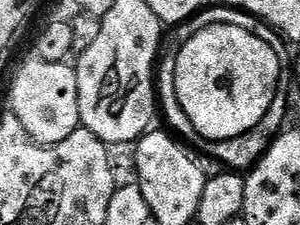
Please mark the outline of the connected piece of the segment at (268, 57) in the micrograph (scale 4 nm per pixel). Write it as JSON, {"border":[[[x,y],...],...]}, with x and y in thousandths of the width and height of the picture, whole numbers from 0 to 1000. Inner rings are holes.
{"border":[[[687,111],[673,120],[663,147],[647,147],[620,182],[620,204],[593,236],[593,258],[573,271],[580,298],[580,364],[587,369],[587,422],[600,440],[600,476],[613,476],[613,511],[627,511],[627,529],[640,547],[640,564],[660,556],[660,591],[687,591],[693,600],[720,600],[723,609],[757,609],[777,591],[810,591],[820,573],[853,564],[887,524],[887,502],[903,467],[917,462],[920,431],[913,409],[927,396],[927,356],[940,342],[940,271],[927,258],[930,222],[893,196],[883,160],[860,156],[857,142],[833,142],[803,129],[787,111]]]}

